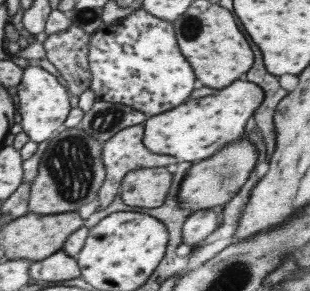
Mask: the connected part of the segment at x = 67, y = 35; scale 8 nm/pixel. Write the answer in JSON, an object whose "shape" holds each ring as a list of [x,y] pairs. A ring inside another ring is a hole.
{"shape":[[[71,25],[63,31],[48,35],[43,43],[47,59],[67,81],[71,95],[80,96],[90,89],[92,73],[88,66],[90,34],[79,26]]]}

